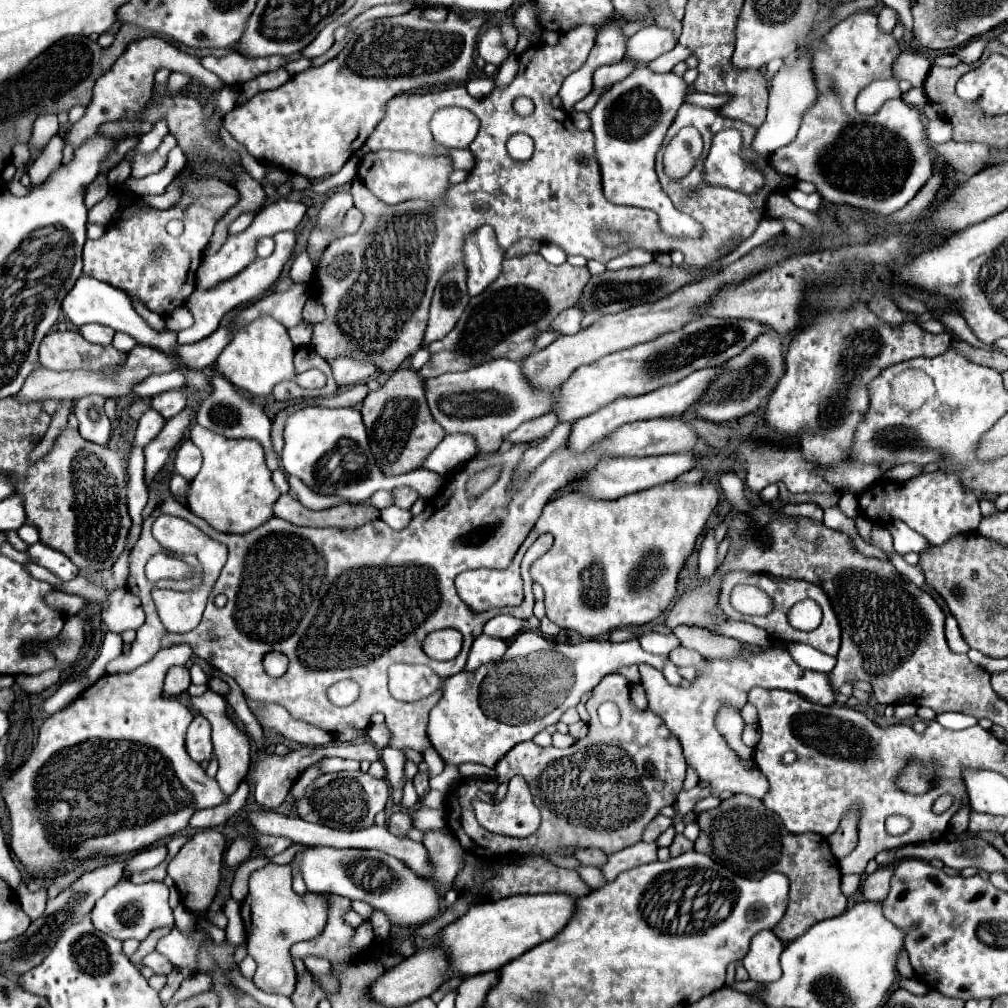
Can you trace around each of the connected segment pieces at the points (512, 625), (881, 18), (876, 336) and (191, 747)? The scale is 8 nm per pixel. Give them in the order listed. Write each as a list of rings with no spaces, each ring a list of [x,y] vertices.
[[[495,616],[485,624],[485,634],[491,638],[503,638],[503,640],[511,640],[515,634],[519,634],[523,626],[523,620],[513,618],[513,616]]]
[[[887,8],[887,10],[881,10],[881,12],[879,12],[879,16],[877,16],[877,26],[879,26],[883,32],[889,34],[895,24],[897,24],[897,12],[895,12],[895,10]]]
[[[855,306],[847,312],[821,314],[809,328],[801,330],[791,340],[789,352],[785,356],[787,372],[767,402],[765,420],[773,430],[781,434],[801,436],[801,450],[803,454],[807,454],[809,460],[813,458],[821,466],[835,466],[845,460],[847,448],[853,440],[853,432],[867,412],[867,406],[869,406],[867,384],[879,374],[879,370],[917,356],[927,356],[927,358],[939,356],[947,352],[949,344],[951,344],[951,336],[947,332],[931,334],[921,326],[917,326],[915,322],[907,322],[907,324],[901,324],[899,328],[893,328],[887,322],[879,320],[867,306]]]
[[[199,714],[187,730],[187,752],[195,762],[211,760],[211,724]]]

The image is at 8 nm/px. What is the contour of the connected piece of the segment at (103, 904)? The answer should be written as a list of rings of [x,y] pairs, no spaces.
[[[123,878],[113,888],[109,888],[103,898],[97,900],[91,912],[91,920],[97,930],[113,938],[145,940],[153,930],[173,926],[173,912],[169,908],[169,888],[163,882],[133,884],[129,878]]]

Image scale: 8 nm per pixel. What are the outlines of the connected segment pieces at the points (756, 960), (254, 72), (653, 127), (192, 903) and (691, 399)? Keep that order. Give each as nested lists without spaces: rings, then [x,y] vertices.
[[[763,930],[753,936],[751,948],[743,958],[743,966],[749,972],[749,978],[755,982],[775,982],[781,976],[779,968],[779,954],[783,952],[781,940],[771,932]]]
[[[229,54],[223,58],[205,56],[203,66],[215,74],[229,86],[241,84],[245,80],[251,80],[253,76],[259,76],[259,72],[281,68],[285,62],[283,56],[265,56],[265,58],[245,58],[241,54]]]
[[[637,66],[625,80],[603,92],[587,116],[591,120],[591,132],[595,134],[595,158],[601,168],[605,198],[613,204],[655,210],[659,214],[663,232],[669,236],[697,238],[701,234],[701,224],[673,208],[655,174],[655,154],[661,148],[665,132],[671,126],[679,106],[683,104],[685,94],[687,84],[681,76],[673,72],[655,74],[645,66]]]
[[[203,830],[195,834],[171,860],[167,874],[175,880],[177,890],[181,892],[181,902],[191,912],[203,912],[211,906],[217,886],[220,882],[220,869],[222,866],[223,852],[227,848],[224,836],[217,830]]]
[[[713,366],[713,368],[703,368],[697,370],[693,374],[689,374],[687,378],[683,378],[681,382],[675,382],[671,386],[663,386],[655,392],[643,394],[643,396],[635,396],[635,398],[619,398],[615,402],[611,402],[609,406],[579,418],[573,428],[571,428],[571,436],[569,436],[569,448],[575,452],[585,452],[589,446],[593,446],[595,442],[603,440],[605,436],[609,436],[615,428],[627,424],[627,422],[635,422],[635,420],[649,420],[649,418],[659,418],[659,416],[681,416],[683,412],[687,412],[695,402],[699,402],[701,394],[707,390],[707,386],[723,372],[721,366]]]

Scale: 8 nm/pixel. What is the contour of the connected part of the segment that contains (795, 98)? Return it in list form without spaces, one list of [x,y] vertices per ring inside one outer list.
[[[809,54],[801,56],[801,58],[787,58],[785,60],[783,68],[775,74],[775,78],[771,82],[767,118],[765,118],[763,126],[757,130],[757,134],[753,138],[753,144],[751,144],[751,150],[755,154],[771,156],[777,148],[787,146],[795,138],[803,112],[817,98],[817,94],[815,94],[815,80],[811,76],[813,76],[813,72],[811,72],[811,56]]]

